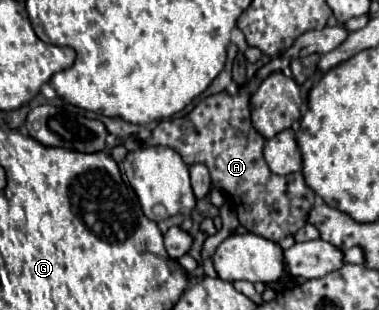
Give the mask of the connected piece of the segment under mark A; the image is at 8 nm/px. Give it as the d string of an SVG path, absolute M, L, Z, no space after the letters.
M343 24L331 28L325 26L323 30L311 30L295 40L295 44L279 56L263 66L257 76L251 80L251 84L243 86L235 96L227 92L213 94L205 100L201 100L187 116L183 118L169 118L161 120L157 128L151 132L151 138L143 142L143 146L169 146L181 154L185 164L195 164L203 162L209 168L213 186L221 188L231 204L235 206L235 212L239 216L241 226L245 226L249 232L263 236L267 240L279 242L285 236L293 236L299 228L305 226L307 222L307 212L315 204L315 194L313 190L305 184L305 178L301 172L287 174L287 176L277 176L271 174L261 146L265 146L263 136L253 128L251 124L251 110L249 110L249 94L259 86L259 82L275 72L283 70L295 58L309 56L309 54L325 54L337 48L339 44L345 42L349 36L347 28Z

